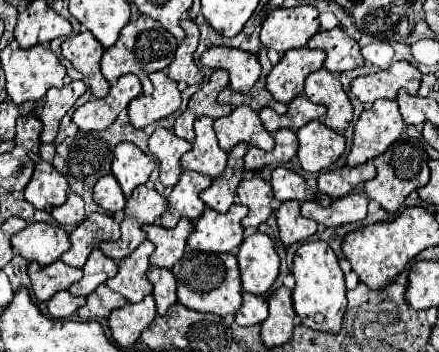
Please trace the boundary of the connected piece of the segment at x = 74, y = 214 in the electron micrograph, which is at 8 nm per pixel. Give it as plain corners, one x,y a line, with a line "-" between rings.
68,193
68,199
64,205
54,207
50,215
60,223
60,225
80,225
86,215
84,215
84,201
76,193

